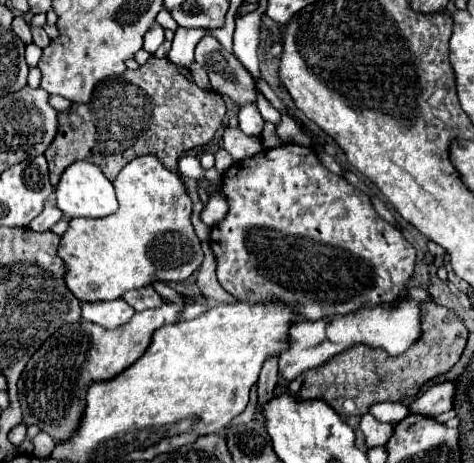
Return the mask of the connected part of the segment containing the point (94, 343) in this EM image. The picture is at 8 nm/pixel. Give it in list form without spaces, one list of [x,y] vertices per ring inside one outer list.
[[[161,281],[153,287],[167,301],[167,307],[135,313],[127,325],[113,331],[81,319],[63,325],[59,333],[51,335],[37,349],[19,379],[19,403],[25,425],[37,425],[55,441],[67,441],[77,433],[85,411],[87,387],[95,381],[109,381],[131,367],[149,347],[153,333],[167,323],[175,323],[177,315],[183,311],[183,299],[177,291]]]

